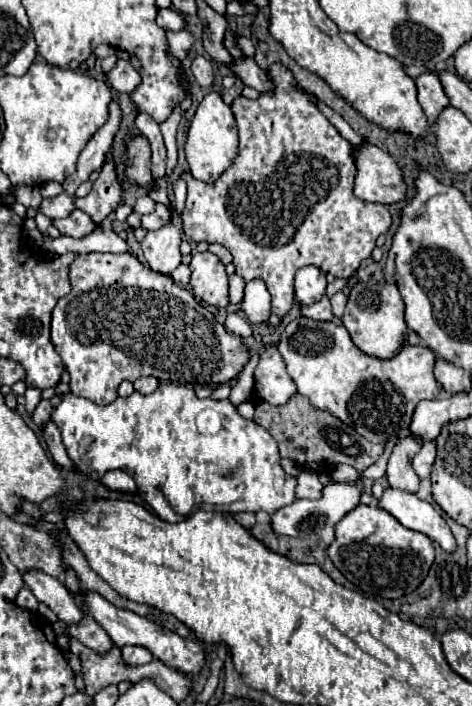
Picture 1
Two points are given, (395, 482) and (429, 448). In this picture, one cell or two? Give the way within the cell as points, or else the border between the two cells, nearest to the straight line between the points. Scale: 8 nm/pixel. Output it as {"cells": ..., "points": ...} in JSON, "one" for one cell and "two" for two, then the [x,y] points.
{"cells":"two","points":[[421,481],[418,478],[416,472],[414,472],[412,460],[414,459],[414,456],[421,450],[422,442]]}

